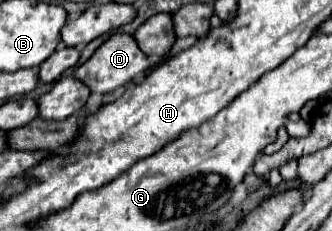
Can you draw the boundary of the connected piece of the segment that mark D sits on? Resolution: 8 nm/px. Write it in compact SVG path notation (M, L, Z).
M116 33L112 35L106 43L102 43L96 53L86 61L82 63L74 75L76 79L80 79L90 91L98 91L98 93L114 93L122 87L126 87L128 83L132 83L134 77L142 75L146 69L148 69L148 57L140 51L140 47L136 45L134 37L132 35L126 35L126 33Z

